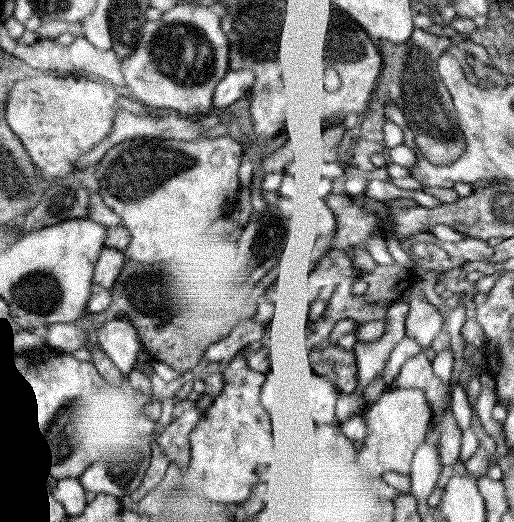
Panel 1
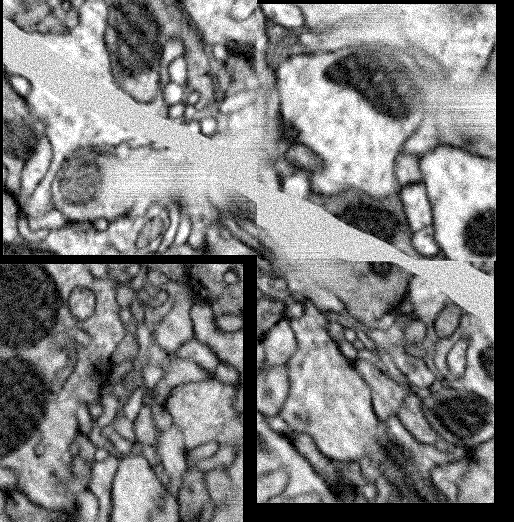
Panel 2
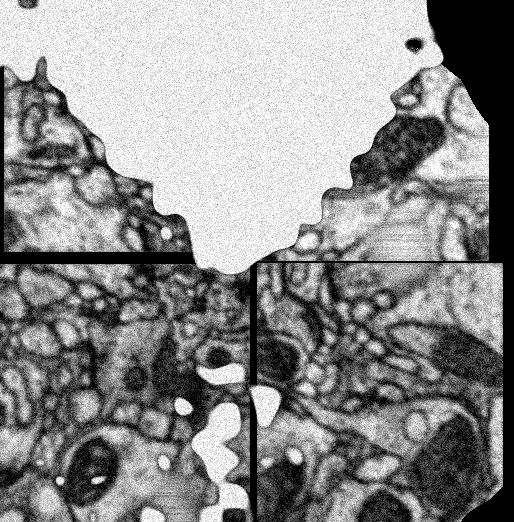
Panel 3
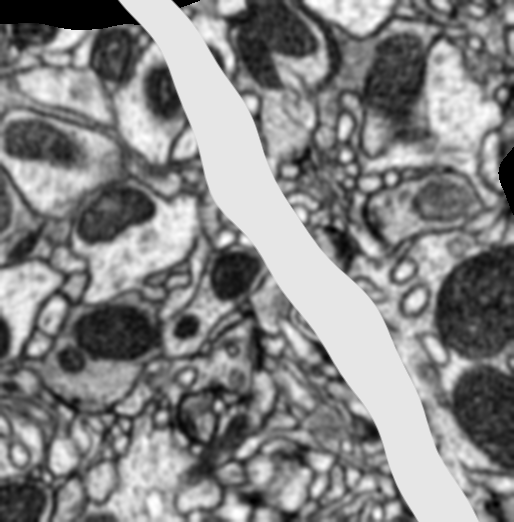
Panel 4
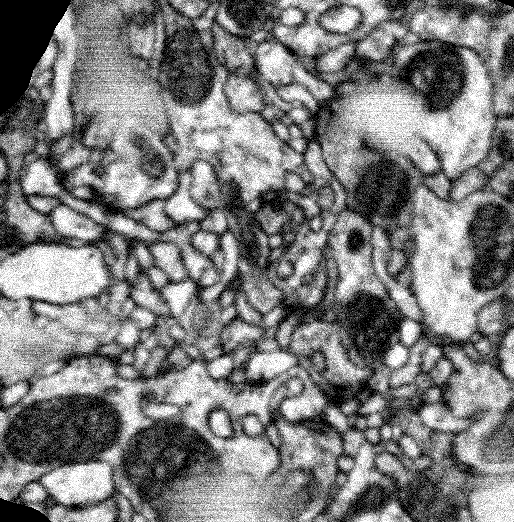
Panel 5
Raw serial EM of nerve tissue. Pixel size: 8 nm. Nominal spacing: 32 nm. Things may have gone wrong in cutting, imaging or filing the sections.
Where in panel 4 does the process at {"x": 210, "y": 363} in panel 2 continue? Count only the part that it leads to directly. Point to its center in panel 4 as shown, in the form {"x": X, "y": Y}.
{"x": 286, "y": 420}

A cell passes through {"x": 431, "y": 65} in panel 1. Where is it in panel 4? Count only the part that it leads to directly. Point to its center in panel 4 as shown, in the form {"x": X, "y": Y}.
{"x": 383, "y": 65}

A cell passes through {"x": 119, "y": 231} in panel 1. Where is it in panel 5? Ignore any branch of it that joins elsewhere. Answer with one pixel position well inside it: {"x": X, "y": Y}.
{"x": 439, "y": 185}

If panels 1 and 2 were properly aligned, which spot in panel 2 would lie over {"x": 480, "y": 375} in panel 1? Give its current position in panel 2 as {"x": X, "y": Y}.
{"x": 115, "y": 385}

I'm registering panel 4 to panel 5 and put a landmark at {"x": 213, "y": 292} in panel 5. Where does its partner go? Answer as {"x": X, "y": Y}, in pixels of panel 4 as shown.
{"x": 296, "y": 435}

